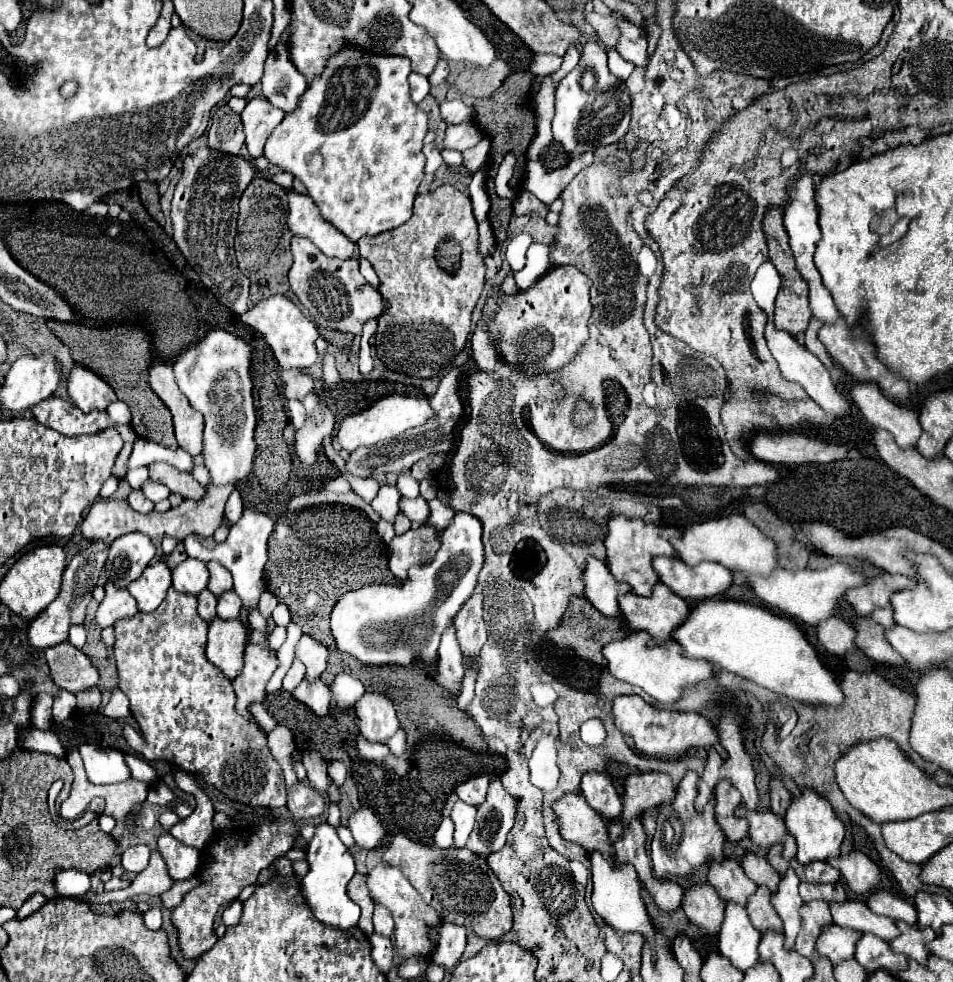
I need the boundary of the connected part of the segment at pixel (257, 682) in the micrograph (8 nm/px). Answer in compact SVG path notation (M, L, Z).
M266 619L266 643L264 645L250 645L246 649L246 665L242 669L242 677L234 679L232 685L236 689L236 695L238 695L238 711L244 715L244 717L250 717L250 703L252 701L262 701L264 699L264 687L268 683L268 679L272 677L272 673L278 669L280 661L278 661L278 653L276 649L272 649L268 645L268 637L272 635L276 623L274 619Z

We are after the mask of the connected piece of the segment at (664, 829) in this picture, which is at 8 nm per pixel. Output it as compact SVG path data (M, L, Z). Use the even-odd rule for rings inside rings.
M688 771L676 787L676 797L672 805L662 805L658 809L658 819L656 819L658 825L656 825L654 839L650 843L650 859L652 859L652 867L658 879L684 877L712 859L722 861L724 833L714 817L714 795L706 803L704 811L698 813L694 807L696 783L698 783L696 771Z

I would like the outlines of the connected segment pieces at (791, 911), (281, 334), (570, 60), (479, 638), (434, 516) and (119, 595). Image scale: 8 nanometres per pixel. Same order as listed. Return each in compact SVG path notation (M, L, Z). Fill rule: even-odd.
M790 867L784 873L784 877L780 879L778 891L770 895L770 903L778 911L782 925L784 925L784 947L786 949L794 949L794 941L796 941L796 935L800 931L798 909L802 905L802 899L798 895L798 883L800 883L800 879L796 877L794 869Z
M272 295L268 299L256 303L240 319L246 325L250 325L262 333L262 337L266 339L266 343L274 351L274 357L278 359L282 369L304 369L304 367L312 367L318 361L318 353L314 347L314 341L318 339L316 325L312 321L308 321L302 315L302 311L298 309L298 305L292 303L288 297Z
M570 45L570 49L566 51L566 55L564 55L564 61L562 61L562 67L552 75L552 81L554 81L554 85L558 85L560 83L560 79L566 75L566 73L570 73L570 69L574 69L574 65L578 63L578 57L580 57L580 53L578 53L578 49L574 47L574 45Z
M476 589L472 597L464 603L454 619L458 645L464 657L470 661L478 659L482 645L486 643L486 623L482 619L482 591Z
M432 499L428 501L428 505L430 505L430 517L426 525L434 527L436 531L442 531L446 525L450 525L450 521L454 519L454 511L448 505L444 505L440 499Z
M106 581L104 591L106 591L104 601L96 611L96 623L100 627L112 627L114 621L122 617L132 617L134 613L138 613L136 599L128 593L128 589L122 589L112 581Z

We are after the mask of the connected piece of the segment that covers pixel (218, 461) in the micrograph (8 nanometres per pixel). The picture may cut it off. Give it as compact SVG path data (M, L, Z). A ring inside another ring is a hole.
M208 331L200 341L190 345L174 361L174 379L180 391L188 397L190 405L198 409L206 419L204 429L204 467L212 475L212 483L226 485L230 481L242 481L248 477L256 441L256 407L252 397L252 349L240 337L226 331Z

